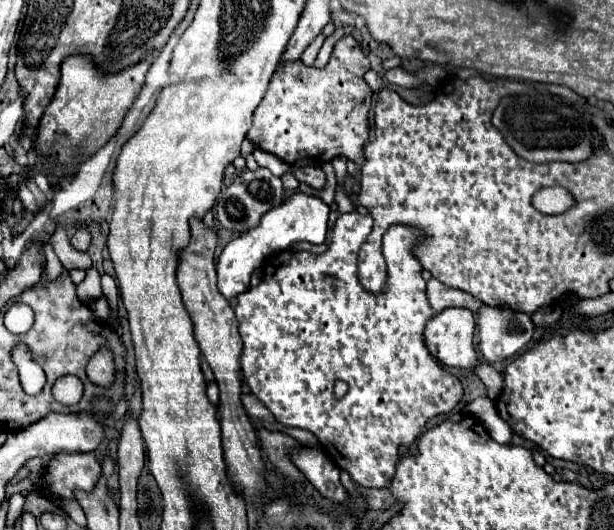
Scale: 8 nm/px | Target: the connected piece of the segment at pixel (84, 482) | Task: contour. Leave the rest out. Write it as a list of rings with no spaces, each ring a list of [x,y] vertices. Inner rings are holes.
[[[59,452],[43,474],[43,492],[53,498],[73,500],[73,490],[81,488],[91,492],[101,476],[101,464],[93,452],[69,454]]]

